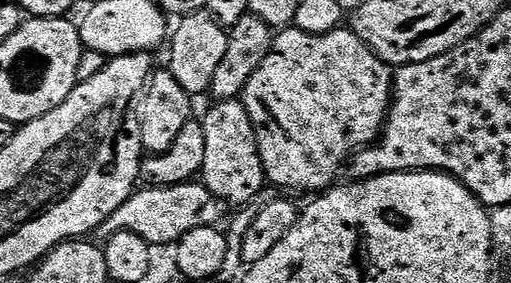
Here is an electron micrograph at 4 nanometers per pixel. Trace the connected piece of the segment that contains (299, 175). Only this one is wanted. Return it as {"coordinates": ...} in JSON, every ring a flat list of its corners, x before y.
{"coordinates":[[289,26,275,33,272,41,270,54,266,54,266,62,254,70,254,78,246,82,242,103,246,114,250,114,250,122,254,126,256,135,256,145,262,158,264,174,269,185,275,186,281,190,289,188,292,192,312,192,311,194,320,194,333,187,337,183,336,175,345,171,346,165,361,148,367,148,370,144,375,144,380,138,380,133,384,130,384,124,388,121,388,109,392,107,392,86,394,83,394,72,389,65,385,64,347,27,341,26,334,29,330,34,315,36,306,34,294,26]]}

